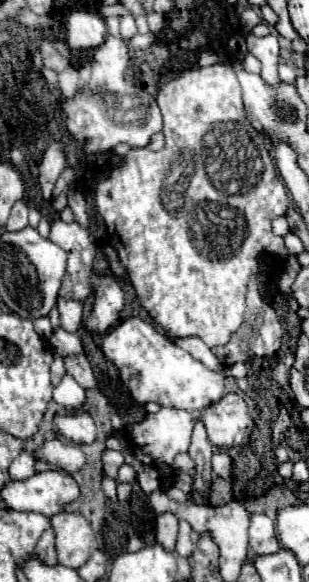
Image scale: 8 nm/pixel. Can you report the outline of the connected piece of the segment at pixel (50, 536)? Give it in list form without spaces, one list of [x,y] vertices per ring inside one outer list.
[[[54,528],[44,530],[44,534],[40,536],[40,540],[36,544],[36,552],[46,564],[56,564],[56,534],[54,534]]]

